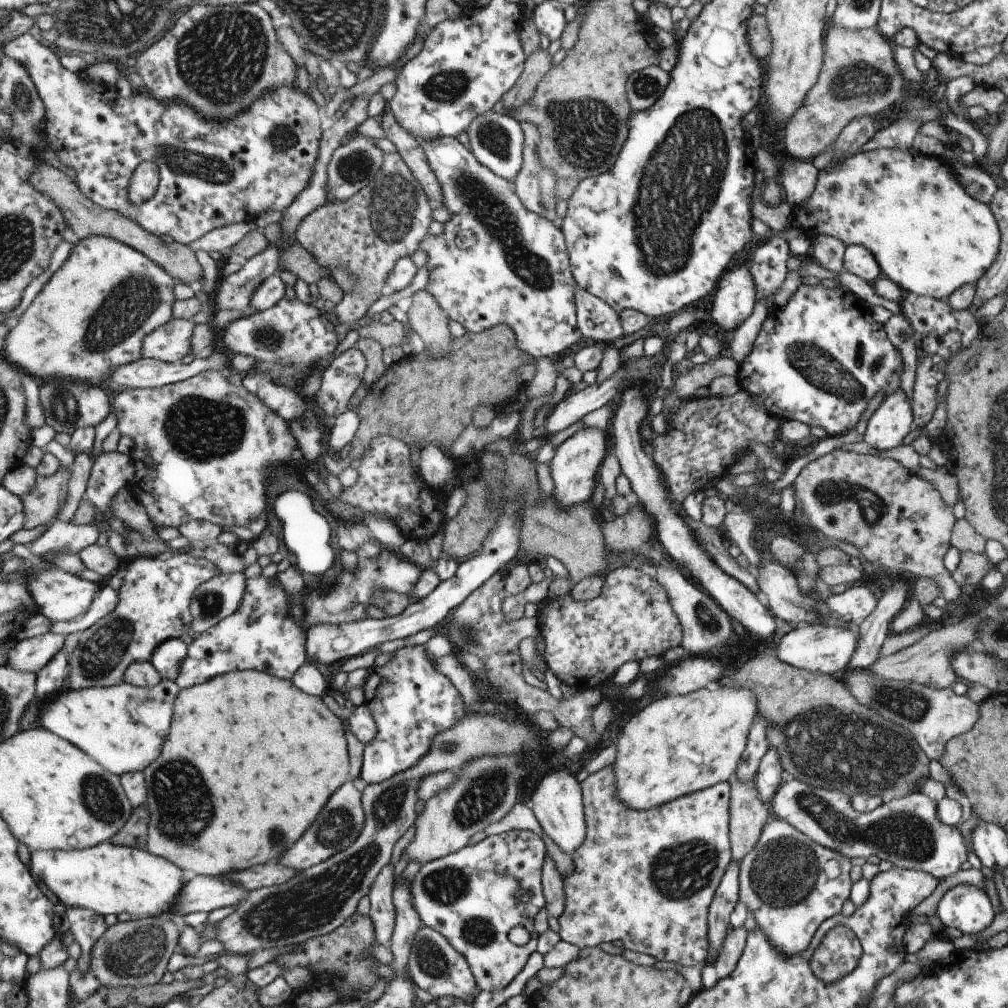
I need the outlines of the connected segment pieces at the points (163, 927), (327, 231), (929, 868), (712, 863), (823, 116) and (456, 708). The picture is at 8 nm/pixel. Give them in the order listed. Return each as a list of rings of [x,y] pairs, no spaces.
[[[169,914],[118,922],[109,927],[93,947],[90,968],[105,986],[136,987],[159,984],[167,972],[171,956],[178,950],[181,928],[181,923]]]
[[[397,153],[386,154],[381,176],[347,200],[331,201],[312,212],[297,231],[301,243],[322,267],[328,267],[332,279],[343,290],[343,299],[334,308],[341,324],[334,325],[340,342],[351,331],[350,322],[361,320],[369,308],[387,293],[386,280],[391,269],[403,257],[411,258],[417,242],[425,237],[431,222],[431,210],[425,202],[422,185],[415,182],[410,167]]]
[[[797,779],[783,782],[773,793],[769,802],[771,815],[783,819],[794,826],[801,834],[808,836],[813,842],[833,849],[845,858],[867,858],[871,854],[878,856],[880,860],[887,860],[895,867],[907,870],[923,871],[937,880],[945,878],[959,870],[959,866],[965,862],[967,849],[961,840],[959,831],[953,826],[939,822],[936,815],[936,802],[919,793],[909,793],[904,797],[881,803],[871,812],[860,813],[851,808],[849,798],[836,790],[812,787]]]
[[[607,765],[594,773],[591,773],[580,782],[582,794],[582,807],[585,823],[585,837],[579,848],[569,853],[573,862],[573,872],[562,878],[564,892],[564,907],[557,917],[559,923],[559,938],[561,941],[582,947],[597,947],[599,943],[621,940],[622,946],[628,951],[649,954],[658,960],[669,960],[680,966],[695,966],[704,962],[708,955],[707,921],[708,906],[711,904],[715,889],[720,878],[730,861],[730,842],[728,837],[728,802],[730,799],[729,781],[715,783],[704,789],[681,795],[673,800],[664,802],[653,809],[635,810],[628,809],[616,797],[615,775],[611,765]]]
[[[830,23],[827,27],[817,82],[806,92],[780,133],[783,150],[791,159],[809,160],[825,151],[852,118],[863,115],[879,118],[879,114],[895,110],[903,102],[908,86],[895,66],[893,45],[873,28],[850,31]]]
[[[424,644],[402,648],[395,651],[391,662],[383,666],[375,665],[368,670],[364,685],[365,704],[376,718],[378,734],[369,744],[366,744],[364,763],[359,778],[359,784],[362,787],[385,782],[397,773],[410,769],[421,757],[429,753],[431,741],[439,733],[449,730],[467,714],[463,709],[461,695],[448,678],[433,668],[432,660],[426,656],[423,648]]]

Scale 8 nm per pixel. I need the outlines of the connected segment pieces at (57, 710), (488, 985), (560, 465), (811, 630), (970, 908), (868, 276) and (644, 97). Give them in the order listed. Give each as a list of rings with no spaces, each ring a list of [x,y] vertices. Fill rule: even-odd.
[[[163,679],[159,682],[158,685],[152,687],[140,687],[132,685],[131,683],[123,682],[118,685],[113,685],[110,687],[87,687],[86,689],[67,689],[66,691],[60,692],[60,695],[57,695],[54,699],[50,701],[45,701],[44,704],[38,702],[39,714],[40,714],[40,724],[41,726],[49,729],[51,732],[54,732],[56,735],[62,736],[69,740],[69,742],[74,743],[75,746],[81,748],[81,750],[86,751],[87,754],[90,754],[99,762],[103,764],[107,770],[111,770],[113,774],[117,776],[123,776],[127,773],[132,773],[135,771],[143,771],[151,762],[155,762],[163,750],[163,746],[167,740],[167,737],[170,736],[171,726],[173,725],[174,720],[174,704],[178,700],[179,693],[182,691],[182,688],[179,686],[179,683],[171,679]]]
[[[510,829],[498,835],[486,836],[483,840],[476,844],[465,845],[463,848],[449,853],[445,857],[439,857],[434,861],[423,863],[414,873],[414,877],[410,881],[410,891],[414,902],[413,906],[420,918],[420,924],[427,925],[429,928],[436,930],[439,934],[441,934],[441,936],[444,936],[447,939],[447,942],[449,942],[449,944],[454,948],[454,951],[458,952],[465,959],[477,986],[493,991],[502,989],[503,986],[509,984],[509,982],[511,982],[511,980],[519,974],[519,971],[523,968],[523,966],[525,966],[525,961],[529,958],[531,952],[536,950],[536,938],[538,937],[538,934],[535,932],[532,920],[534,919],[534,916],[544,908],[544,896],[540,883],[540,874],[542,871],[544,855],[545,847],[543,846],[543,841],[541,841],[541,837],[539,835],[529,831],[529,829]],[[515,926],[525,928],[529,934],[528,941],[522,946],[513,945],[507,939],[507,933],[511,930],[511,928],[515,928]]]
[[[581,427],[556,447],[549,462],[549,468],[550,477],[553,480],[551,496],[556,500],[556,505],[559,505],[560,509],[589,500],[597,482],[598,468],[604,459],[609,439],[608,431],[595,427]]]
[[[801,624],[779,638],[774,646],[774,654],[781,662],[798,669],[830,675],[846,668],[848,658],[854,653],[855,645],[858,645],[857,628]]]
[[[965,883],[955,885],[943,894],[937,903],[936,914],[945,927],[957,928],[963,935],[987,928],[995,918],[986,892]]]
[[[849,245],[842,256],[842,272],[855,274],[871,285],[879,276],[880,268],[870,250],[861,245]]]
[[[657,64],[629,73],[625,92],[631,111],[649,108],[660,96],[668,81],[668,73]]]

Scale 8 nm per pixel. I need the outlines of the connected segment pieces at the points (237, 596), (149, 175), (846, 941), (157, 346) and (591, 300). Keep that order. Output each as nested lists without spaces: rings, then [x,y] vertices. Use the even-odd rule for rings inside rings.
[[[223,572],[199,586],[190,606],[191,612],[194,614],[192,633],[199,636],[219,624],[222,620],[225,620],[229,615],[232,615],[241,606],[246,586],[247,581],[243,574],[227,574]]]
[[[145,161],[139,165],[130,182],[130,201],[135,206],[153,198],[160,185],[160,168],[155,161]]]
[[[838,924],[822,936],[808,960],[808,967],[815,978],[832,982],[848,975],[861,955],[862,948],[852,928]]]
[[[175,319],[156,328],[146,336],[142,358],[179,363],[191,350],[193,326],[194,323],[190,319]]]
[[[576,286],[574,294],[576,323],[582,341],[607,343],[622,336],[617,313],[599,298]]]

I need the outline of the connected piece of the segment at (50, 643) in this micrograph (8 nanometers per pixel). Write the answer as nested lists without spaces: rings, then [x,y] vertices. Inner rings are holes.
[[[46,632],[19,641],[7,657],[5,667],[13,667],[27,673],[43,670],[58,652],[65,651],[65,636]]]

